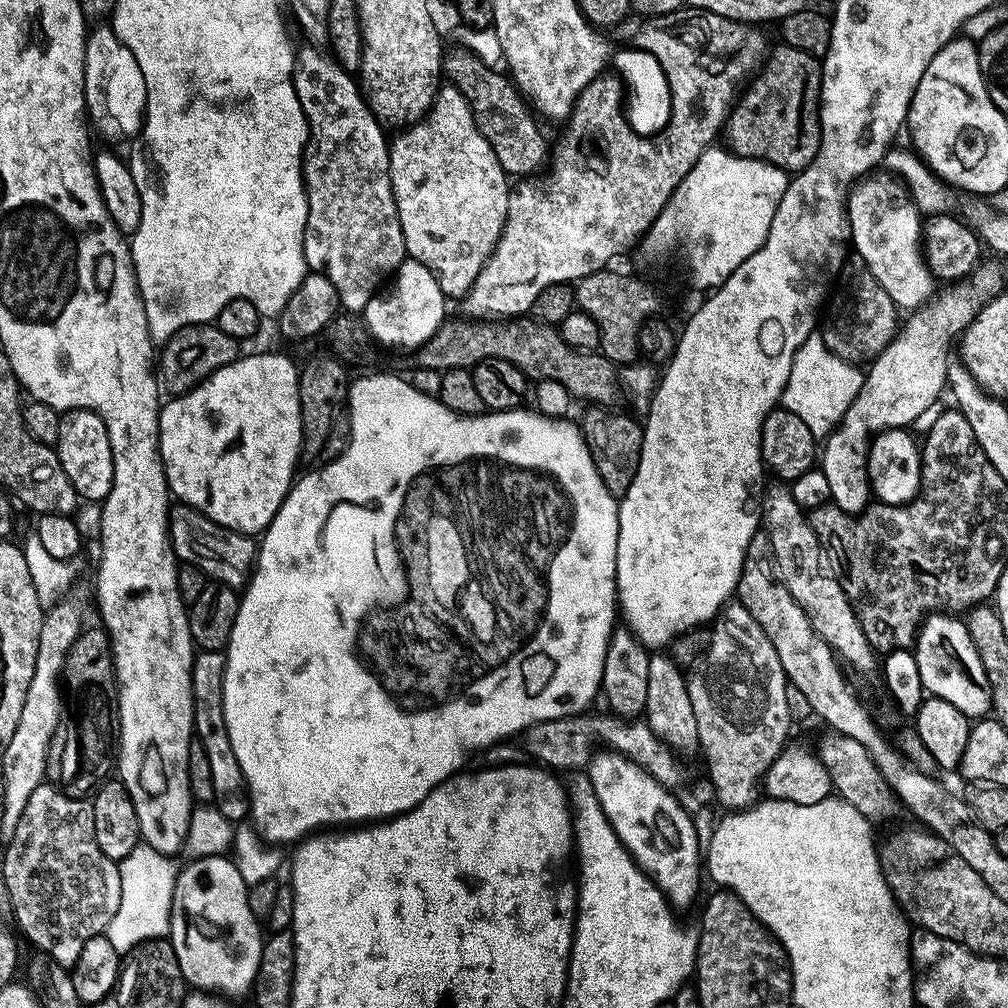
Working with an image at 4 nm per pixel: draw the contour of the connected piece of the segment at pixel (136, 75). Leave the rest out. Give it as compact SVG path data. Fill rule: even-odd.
M100 26L84 45L84 106L91 123L108 140L139 137L146 119L148 87L146 78L130 50L111 27Z

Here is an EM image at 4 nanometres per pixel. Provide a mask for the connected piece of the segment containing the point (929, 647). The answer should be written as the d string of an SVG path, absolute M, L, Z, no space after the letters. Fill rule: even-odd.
M932 614L927 617L926 623L919 629L918 641L914 646L918 674L928 696L937 696L950 702L950 706L962 710L966 717L984 718L991 713L988 711L992 708L992 692L994 696L990 673L980 660L967 627L956 620L959 619L948 614Z

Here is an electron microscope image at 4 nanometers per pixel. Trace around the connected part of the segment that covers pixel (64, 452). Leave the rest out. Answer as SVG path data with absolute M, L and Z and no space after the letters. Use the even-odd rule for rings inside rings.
M86 408L67 413L63 417L60 437L54 447L62 462L62 470L66 470L66 478L70 478L77 497L81 501L103 502L110 494L114 482L114 458L110 450L108 427L102 422L102 418Z

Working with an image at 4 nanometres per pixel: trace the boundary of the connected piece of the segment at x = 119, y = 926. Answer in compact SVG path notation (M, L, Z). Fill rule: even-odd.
M134 849L126 859L119 861L120 881L122 882L122 898L118 906L118 914L110 918L106 935L110 946L121 954L127 954L137 948L144 940L159 940L169 935L172 926L172 896L162 886L148 888L148 876L152 864L158 862L158 850Z

